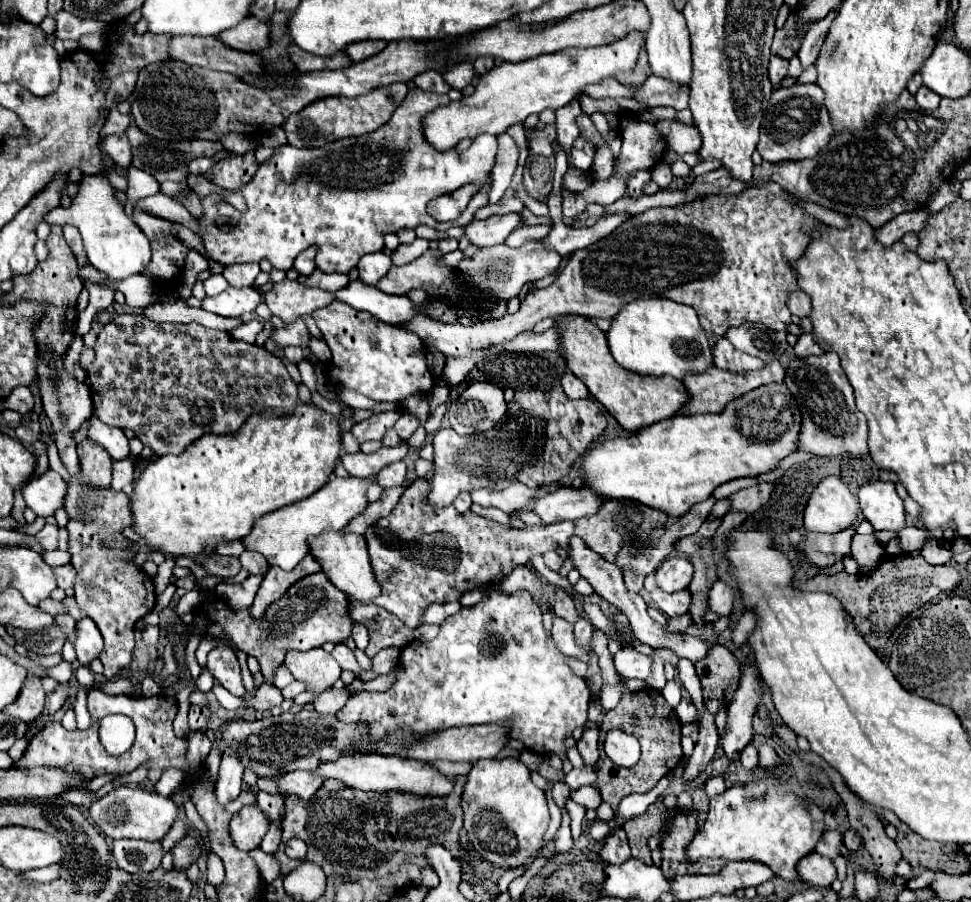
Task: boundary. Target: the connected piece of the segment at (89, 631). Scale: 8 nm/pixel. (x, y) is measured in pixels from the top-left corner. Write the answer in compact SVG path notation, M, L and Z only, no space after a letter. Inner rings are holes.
M82 618L78 622L78 638L74 642L74 648L78 654L78 662L82 666L88 666L102 652L102 648L104 648L102 634L90 618Z

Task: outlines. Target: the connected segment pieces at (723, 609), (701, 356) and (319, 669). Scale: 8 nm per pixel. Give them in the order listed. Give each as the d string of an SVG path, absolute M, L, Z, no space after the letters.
M724 580L714 582L710 590L710 610L720 616L728 616L732 604L734 604L734 590Z
M664 298L636 300L624 306L624 310L616 314L606 338L612 356L620 366L626 370L634 368L632 372L644 376L672 376L682 380L688 372L700 374L714 364L712 348L698 322L696 310Z
M322 648L298 652L290 650L284 658L284 666L292 672L296 680L304 680L312 690L332 688L332 684L340 678L340 666L332 658L332 654Z

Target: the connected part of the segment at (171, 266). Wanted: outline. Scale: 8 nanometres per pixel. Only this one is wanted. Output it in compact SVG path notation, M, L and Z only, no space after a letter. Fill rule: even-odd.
M138 208L134 210L134 222L140 226L140 230L148 236L152 244L152 262L148 270L144 270L144 274L162 282L180 278L188 248L176 238L172 222L152 218Z

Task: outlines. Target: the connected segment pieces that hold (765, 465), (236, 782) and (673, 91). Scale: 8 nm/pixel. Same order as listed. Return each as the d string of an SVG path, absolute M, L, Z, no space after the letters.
M784 384L760 386L732 402L718 414L678 414L664 422L642 428L628 438L604 440L586 450L580 478L600 498L638 500L650 508L664 510L670 516L686 514L694 504L706 500L716 486L742 476L758 476L776 468L778 460L796 450L796 434L800 430L800 412L794 402L788 402L788 388Z
M222 754L220 774L214 788L218 804L226 806L228 802L236 800L240 792L242 792L242 770L240 764L236 762L236 754Z
M650 76L640 88L636 88L632 98L638 100L642 108L654 108L654 106L672 106L676 110L688 108L688 92L656 76Z

